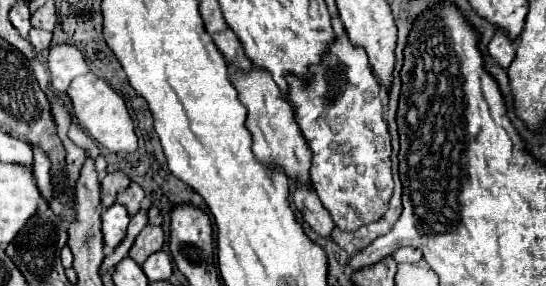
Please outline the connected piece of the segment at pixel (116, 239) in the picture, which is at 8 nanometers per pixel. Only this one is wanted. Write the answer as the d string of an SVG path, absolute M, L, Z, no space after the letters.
M114 204L102 214L104 244L108 248L116 248L116 244L120 244L124 240L128 222L130 222L130 216L128 216L126 208L122 208L122 204Z

